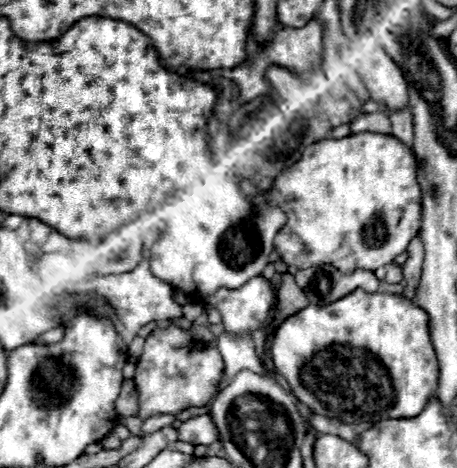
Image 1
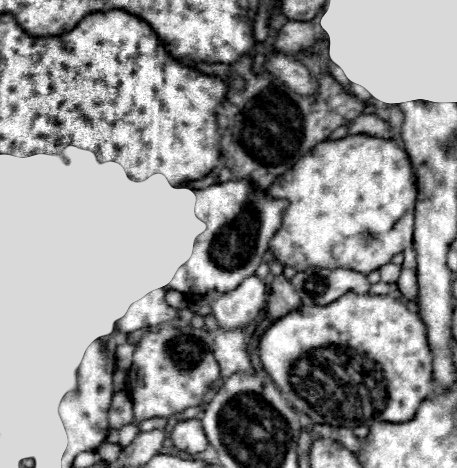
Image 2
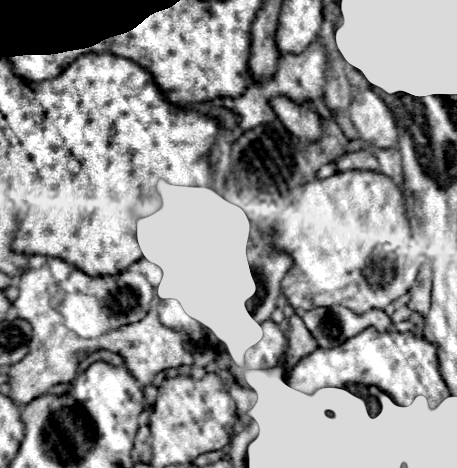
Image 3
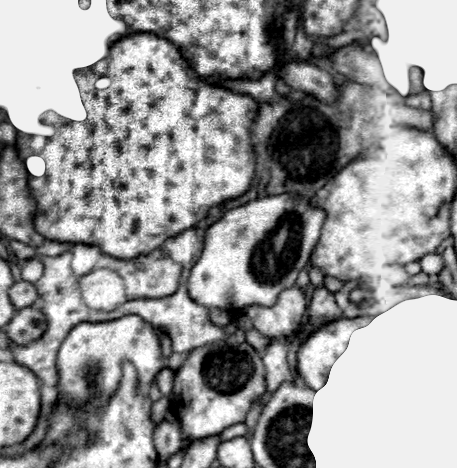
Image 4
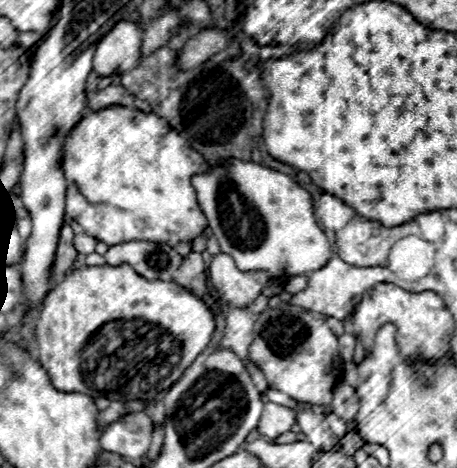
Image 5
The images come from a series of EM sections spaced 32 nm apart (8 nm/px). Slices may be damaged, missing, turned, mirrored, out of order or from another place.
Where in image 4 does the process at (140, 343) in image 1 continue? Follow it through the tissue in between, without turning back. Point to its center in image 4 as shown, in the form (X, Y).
(166, 380)

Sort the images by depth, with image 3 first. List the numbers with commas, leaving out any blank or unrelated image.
3, 1, 2, 5, 4

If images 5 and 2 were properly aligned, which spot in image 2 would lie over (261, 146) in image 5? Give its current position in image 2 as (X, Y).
(221, 163)

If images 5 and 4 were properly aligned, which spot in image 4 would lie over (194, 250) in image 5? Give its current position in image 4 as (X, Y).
(320, 287)

